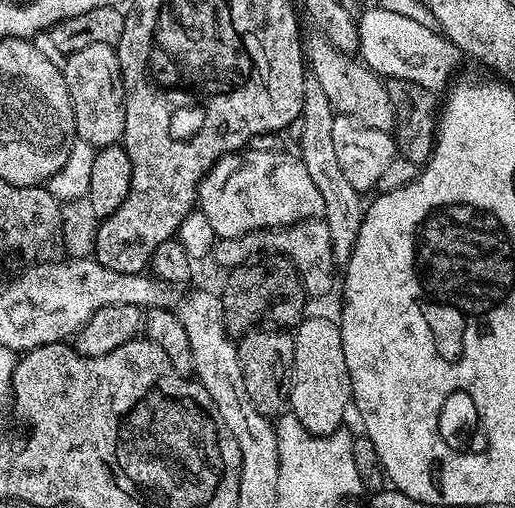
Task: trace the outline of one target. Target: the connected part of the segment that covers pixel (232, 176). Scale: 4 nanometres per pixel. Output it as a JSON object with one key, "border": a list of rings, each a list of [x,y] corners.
{"border":[[[251,151],[232,152],[216,160],[199,184],[197,208],[209,218],[216,237],[228,240],[247,232],[288,228],[302,220],[322,217],[321,192],[298,155]]]}

